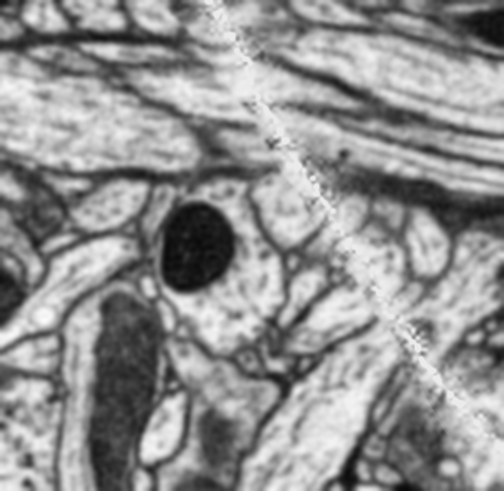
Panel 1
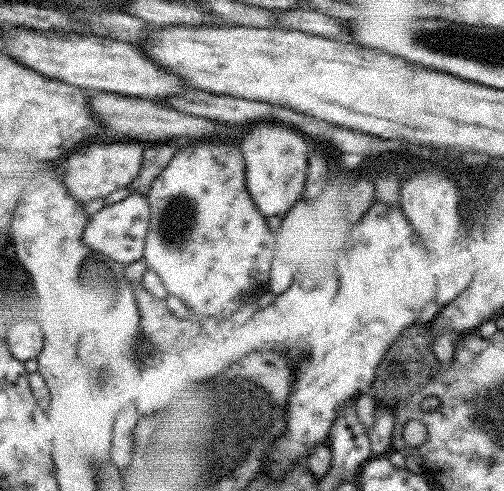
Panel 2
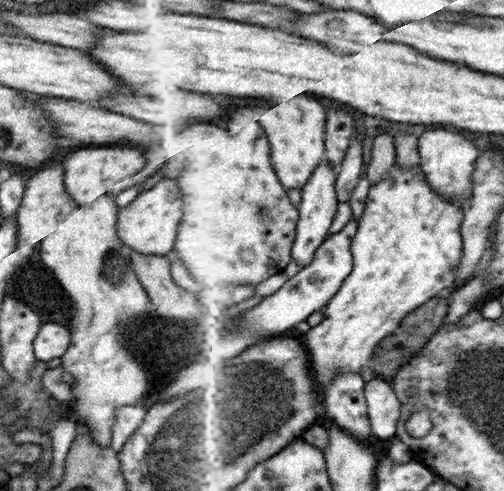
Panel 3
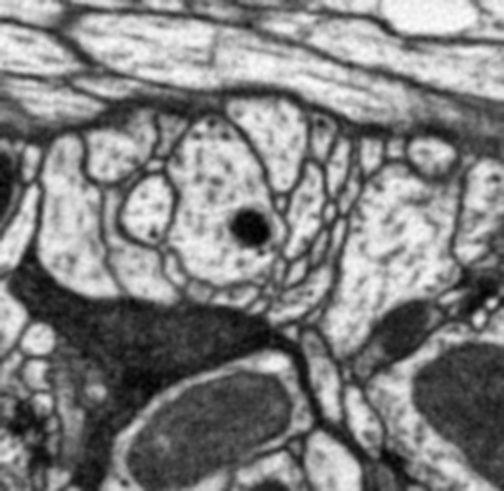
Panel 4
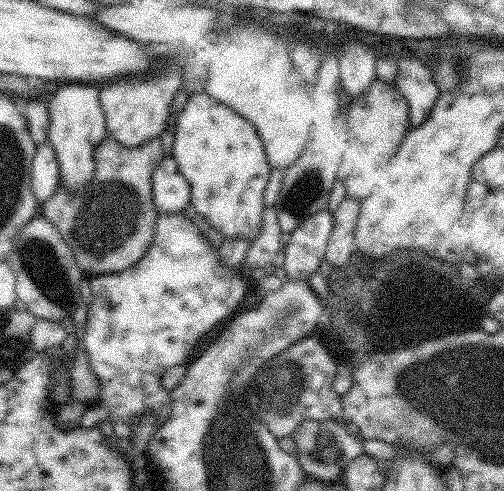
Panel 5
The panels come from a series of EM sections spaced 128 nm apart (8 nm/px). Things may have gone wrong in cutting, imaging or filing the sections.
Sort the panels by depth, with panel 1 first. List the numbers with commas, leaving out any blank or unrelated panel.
1, 2, 3, 4, 5

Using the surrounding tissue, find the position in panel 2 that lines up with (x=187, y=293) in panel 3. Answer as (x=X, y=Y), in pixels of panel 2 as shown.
(x=165, y=295)

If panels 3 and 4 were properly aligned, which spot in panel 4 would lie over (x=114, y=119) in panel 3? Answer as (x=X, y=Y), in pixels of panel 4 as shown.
(x=127, y=104)

